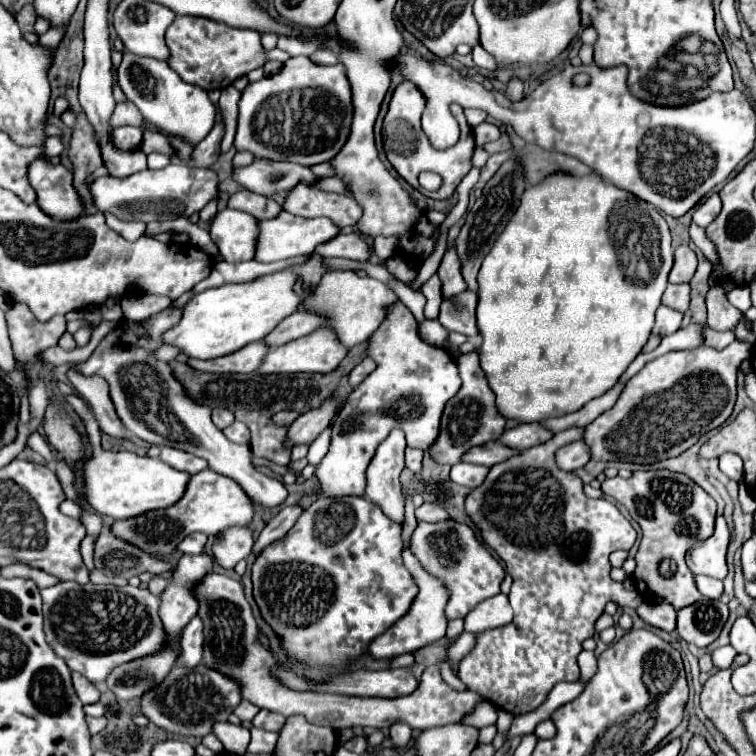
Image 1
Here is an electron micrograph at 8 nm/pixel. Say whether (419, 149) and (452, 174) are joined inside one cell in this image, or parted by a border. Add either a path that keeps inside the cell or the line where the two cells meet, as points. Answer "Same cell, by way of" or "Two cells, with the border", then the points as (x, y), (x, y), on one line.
Same cell, by way of (436, 160)

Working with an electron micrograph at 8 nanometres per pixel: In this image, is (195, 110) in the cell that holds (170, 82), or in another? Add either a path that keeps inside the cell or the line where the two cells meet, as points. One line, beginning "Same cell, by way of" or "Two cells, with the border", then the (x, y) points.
Same cell, by way of (194, 116)

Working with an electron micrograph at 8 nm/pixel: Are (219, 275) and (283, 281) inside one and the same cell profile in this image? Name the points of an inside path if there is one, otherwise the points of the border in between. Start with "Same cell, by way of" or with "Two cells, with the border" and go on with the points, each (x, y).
Two cells, with the border (195, 294), (224, 284), (256, 281), (265, 275), (305, 264), (311, 255)

